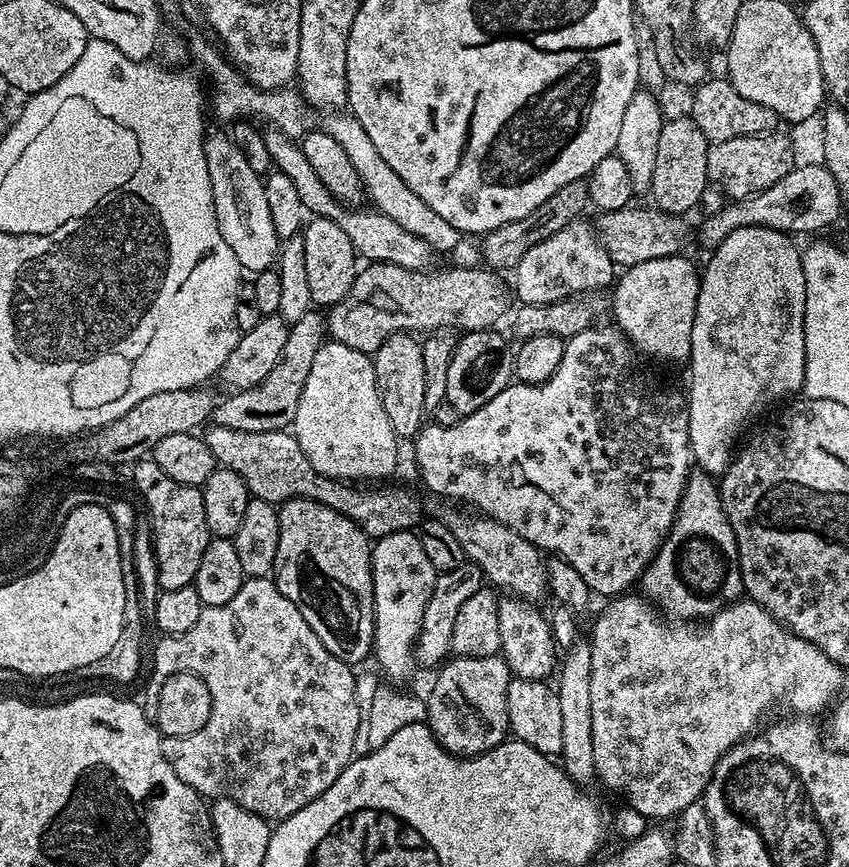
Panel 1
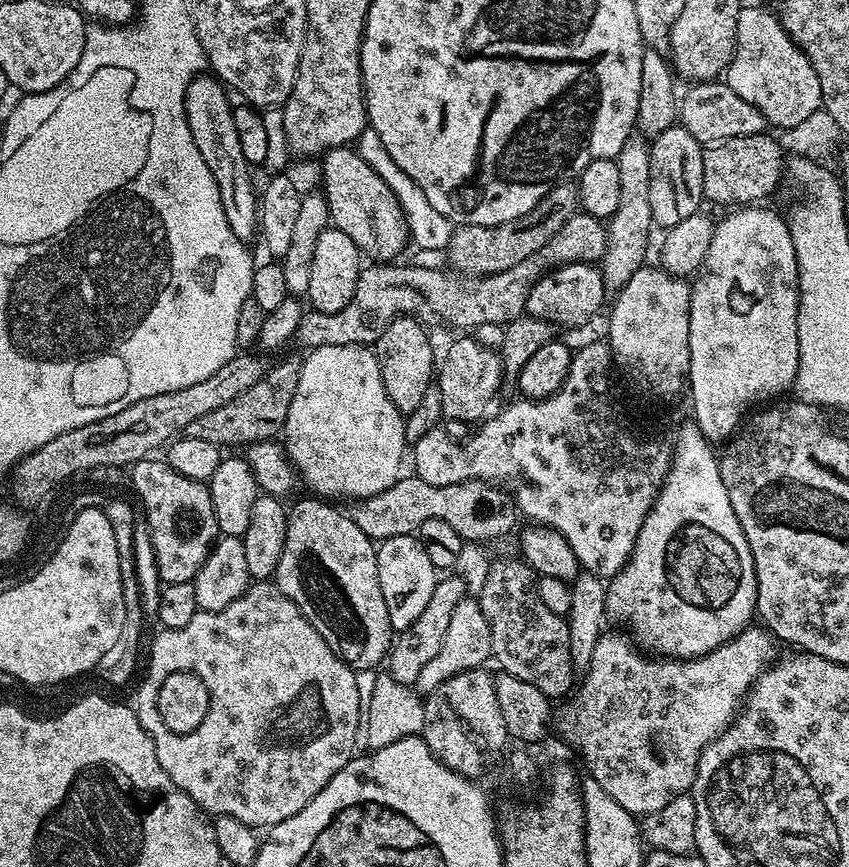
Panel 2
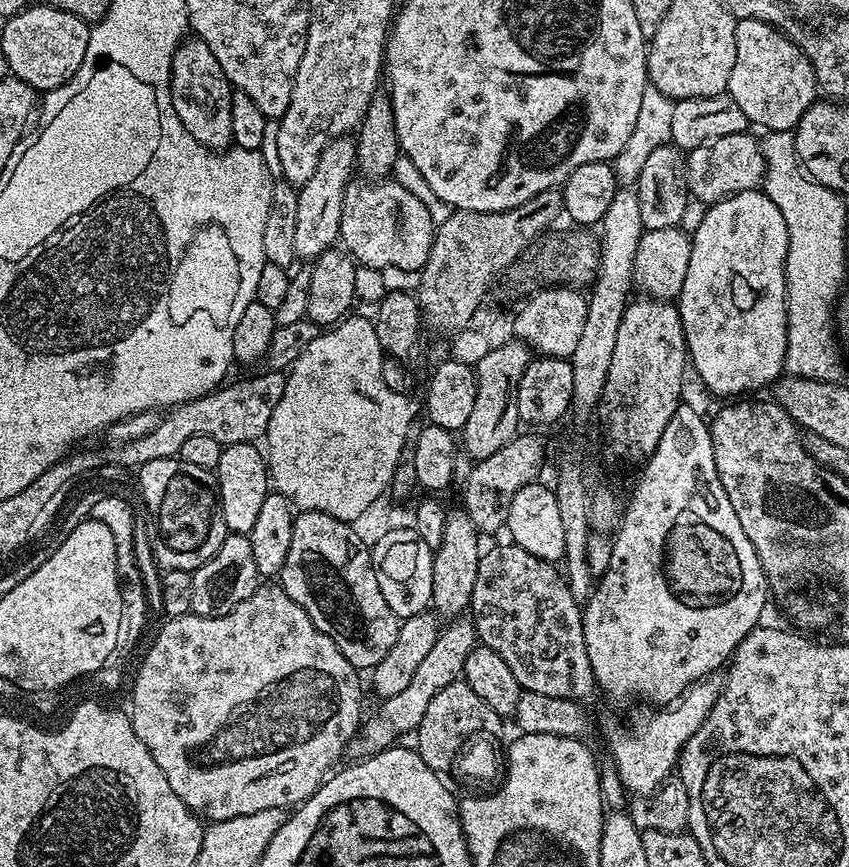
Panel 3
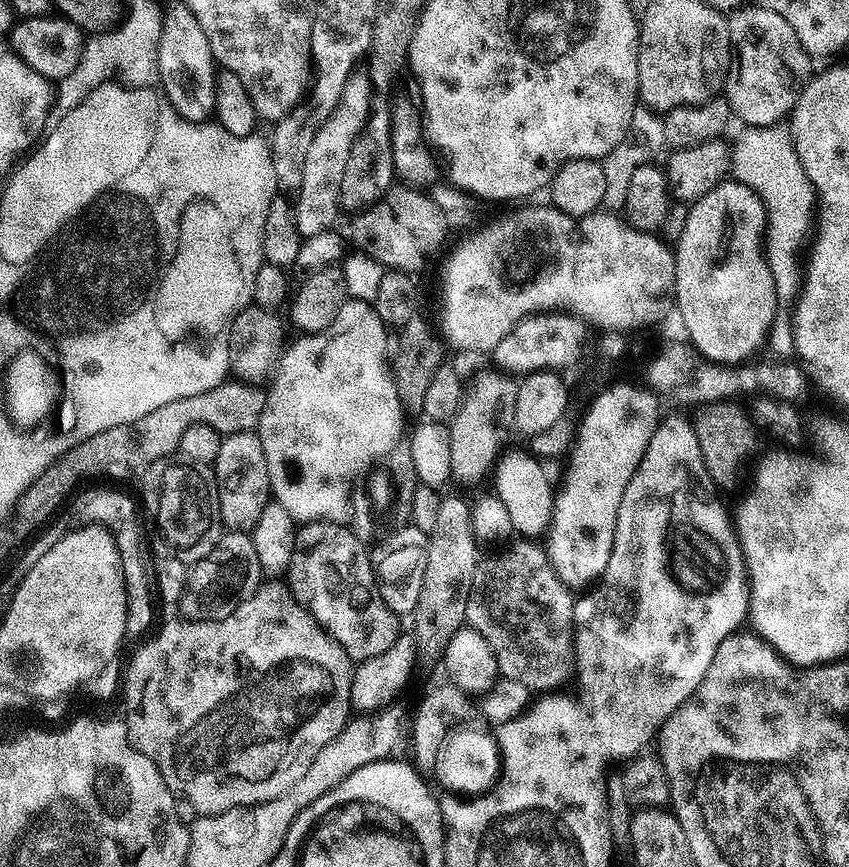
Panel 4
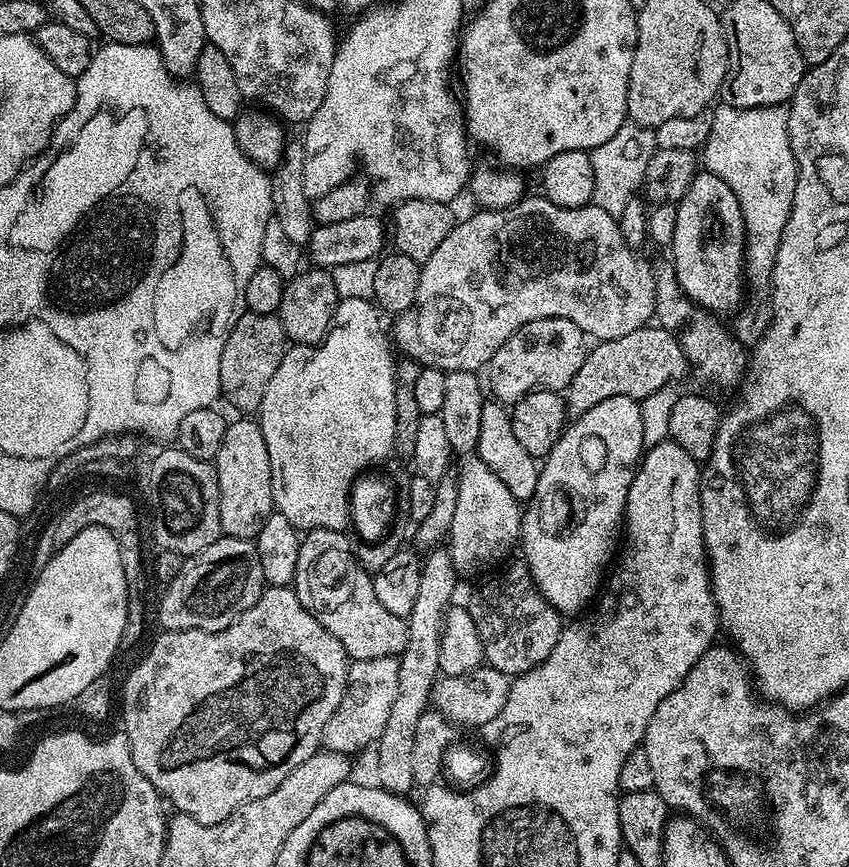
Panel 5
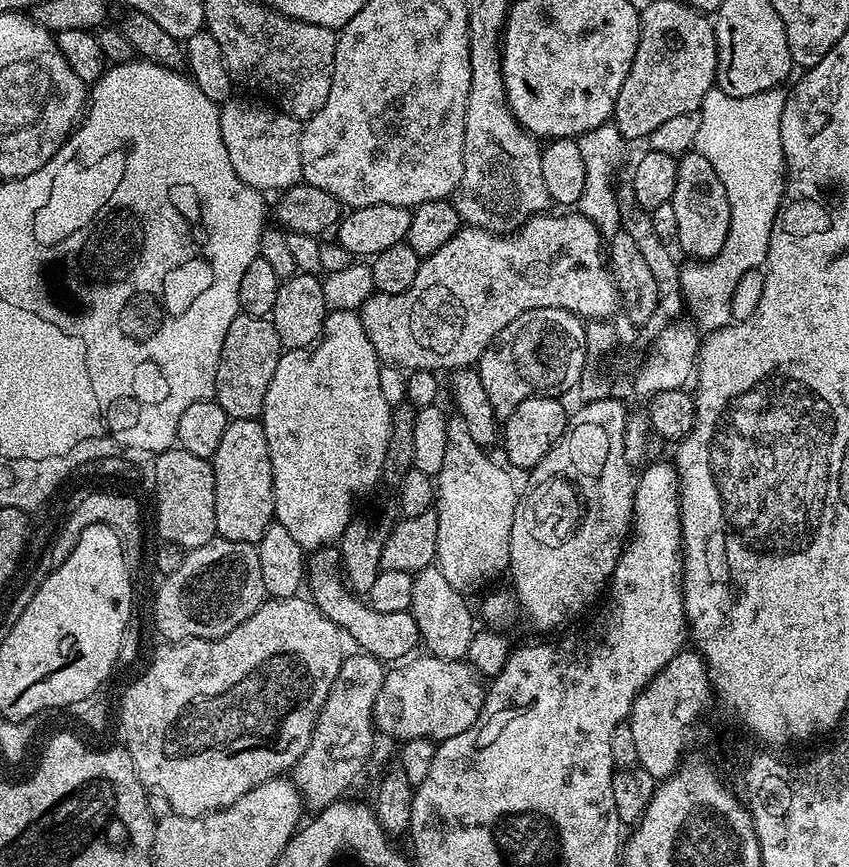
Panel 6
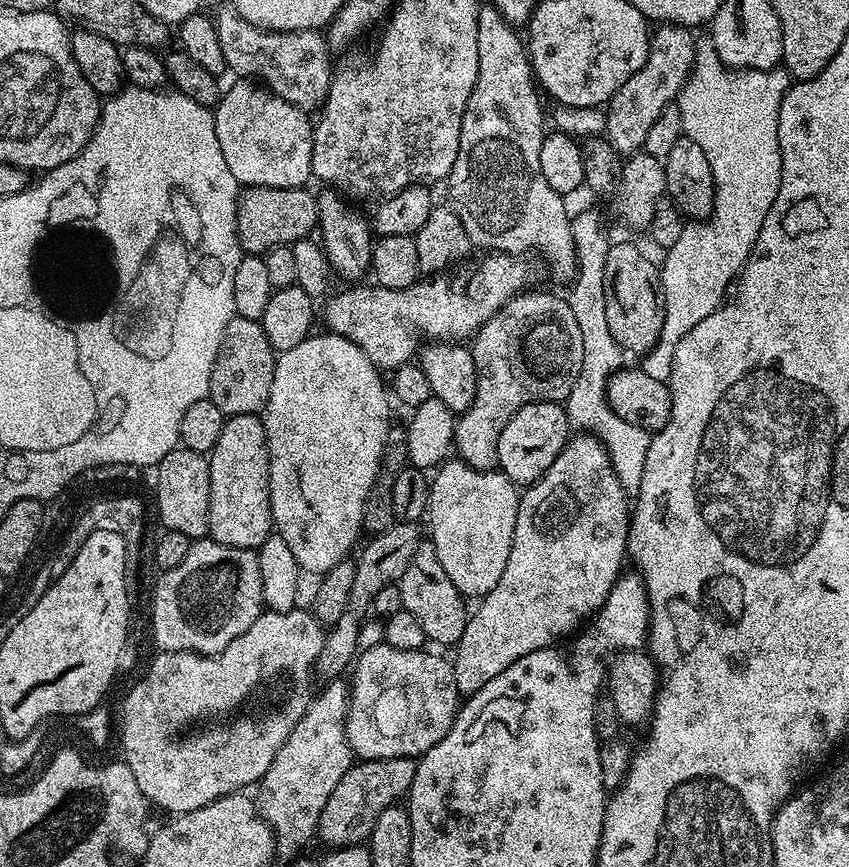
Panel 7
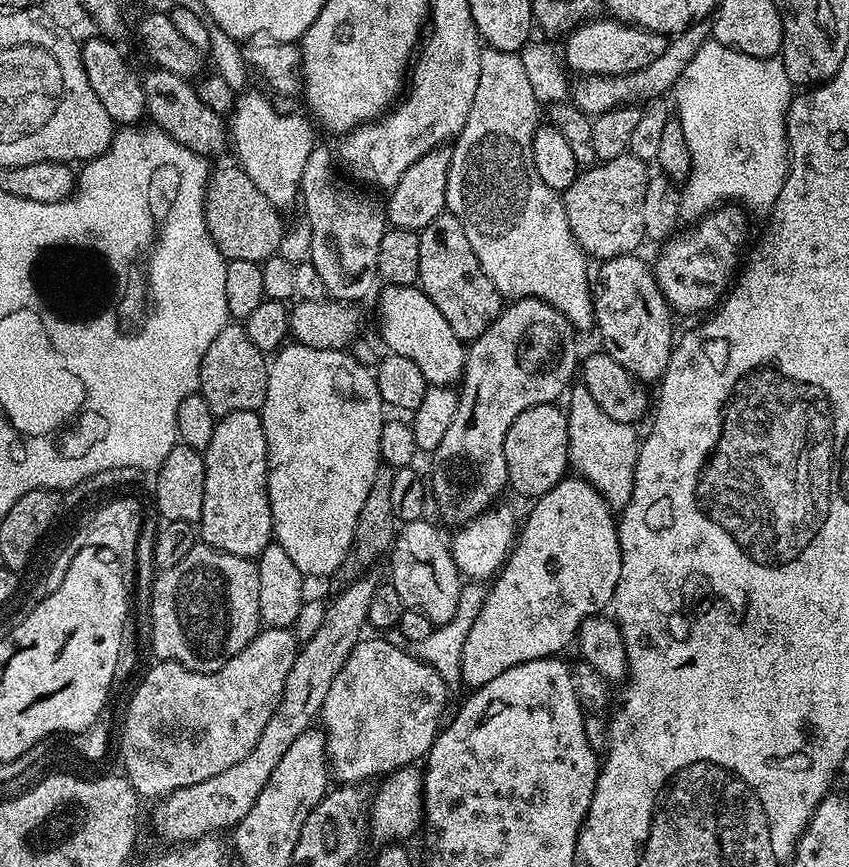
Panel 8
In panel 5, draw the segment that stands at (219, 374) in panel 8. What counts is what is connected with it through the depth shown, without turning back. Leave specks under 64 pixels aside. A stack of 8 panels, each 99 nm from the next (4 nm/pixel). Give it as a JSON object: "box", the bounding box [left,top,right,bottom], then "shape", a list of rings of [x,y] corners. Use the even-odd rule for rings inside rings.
{"box":[220,311,289,413],"shape":[[[245,311],[244,316],[234,322],[226,338],[226,346],[222,346],[220,391],[223,399],[228,399],[240,411],[237,413],[259,413],[266,386],[270,386],[270,378],[274,378],[274,373],[278,371],[278,362],[282,362],[289,344],[279,315]]]}

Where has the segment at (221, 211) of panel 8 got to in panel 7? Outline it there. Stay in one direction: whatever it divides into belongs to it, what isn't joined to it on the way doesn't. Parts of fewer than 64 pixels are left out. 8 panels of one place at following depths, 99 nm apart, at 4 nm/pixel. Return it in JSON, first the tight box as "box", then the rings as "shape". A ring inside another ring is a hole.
{"box":[236,186,319,254],"shape":[[[248,186],[241,191],[239,200],[236,201],[236,223],[241,249],[248,254],[263,254],[278,246],[293,245],[297,240],[305,239],[308,232],[317,227],[319,210],[316,205],[317,197],[307,192],[307,187],[292,189],[270,189]]]}

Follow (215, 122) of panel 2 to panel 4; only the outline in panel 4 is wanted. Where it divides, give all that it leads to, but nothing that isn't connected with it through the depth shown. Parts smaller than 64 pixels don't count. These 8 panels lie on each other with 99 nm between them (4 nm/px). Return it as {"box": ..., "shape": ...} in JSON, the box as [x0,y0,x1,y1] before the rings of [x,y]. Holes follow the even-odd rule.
{"box":[158,3,218,122],"shape":[[[187,3],[172,4],[163,9],[164,25],[158,42],[158,74],[160,75],[160,87],[168,95],[169,102],[179,116],[187,120],[204,122],[216,111],[216,73],[218,65],[212,57],[210,42],[206,42],[206,34],[202,26],[198,26],[198,18],[188,9]]]}

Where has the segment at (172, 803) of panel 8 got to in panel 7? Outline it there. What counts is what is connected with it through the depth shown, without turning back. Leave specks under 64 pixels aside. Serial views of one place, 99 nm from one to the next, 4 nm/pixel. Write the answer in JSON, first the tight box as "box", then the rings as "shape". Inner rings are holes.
{"box":[315,522,422,678],"shape":[[[397,522],[385,532],[377,532],[371,537],[372,540],[364,549],[359,549],[360,557],[355,557],[354,584],[350,588],[348,607],[336,624],[327,629],[322,646],[322,654],[316,660],[315,671],[324,675],[324,678],[336,678],[341,675],[344,667],[355,661],[358,655],[356,643],[360,640],[360,619],[368,609],[371,609],[374,594],[382,590],[382,586],[391,584],[399,585],[402,574],[406,574],[406,566],[414,558],[418,546],[422,543],[422,536],[416,529],[417,525],[412,522]]]}

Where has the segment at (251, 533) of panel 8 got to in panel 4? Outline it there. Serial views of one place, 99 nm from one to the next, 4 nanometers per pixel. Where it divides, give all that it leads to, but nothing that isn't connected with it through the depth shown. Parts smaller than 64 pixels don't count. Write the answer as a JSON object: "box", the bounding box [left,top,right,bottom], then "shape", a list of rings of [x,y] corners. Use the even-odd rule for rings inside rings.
{"box":[214,430,272,530],"shape":[[[253,430],[225,436],[222,446],[218,446],[214,467],[221,525],[228,530],[252,529],[262,515],[262,510],[266,510],[272,494],[270,470],[266,470],[266,453],[262,450],[260,435]]]}

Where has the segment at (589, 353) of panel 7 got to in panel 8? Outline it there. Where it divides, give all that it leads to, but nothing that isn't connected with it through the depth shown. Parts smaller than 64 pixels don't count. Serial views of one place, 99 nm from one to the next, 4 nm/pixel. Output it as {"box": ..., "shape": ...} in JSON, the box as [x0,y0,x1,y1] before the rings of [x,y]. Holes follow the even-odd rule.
{"box":[566,382,641,510],"shape":[[[583,382],[571,389],[571,396],[572,401],[566,404],[568,462],[571,471],[597,488],[613,510],[623,510],[630,502],[630,494],[634,494],[634,470],[640,453],[641,437],[636,436],[637,429],[633,425],[610,418],[610,414],[606,414],[606,410],[602,410],[602,406],[590,398],[590,390]]]}

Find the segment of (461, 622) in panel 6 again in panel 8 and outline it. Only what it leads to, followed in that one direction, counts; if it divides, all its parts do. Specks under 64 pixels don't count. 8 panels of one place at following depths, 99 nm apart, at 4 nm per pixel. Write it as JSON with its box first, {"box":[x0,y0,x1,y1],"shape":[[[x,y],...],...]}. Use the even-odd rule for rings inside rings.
{"box":[390,519,462,626],"shape":[[[431,519],[409,520],[396,533],[396,541],[392,543],[390,559],[392,559],[392,576],[390,582],[394,590],[398,590],[398,598],[402,598],[404,607],[407,610],[418,610],[418,614],[430,618],[433,626],[439,626],[450,622],[458,610],[458,598],[462,587],[462,575],[456,568],[455,560],[452,557],[452,550],[449,541],[430,522]]]}

